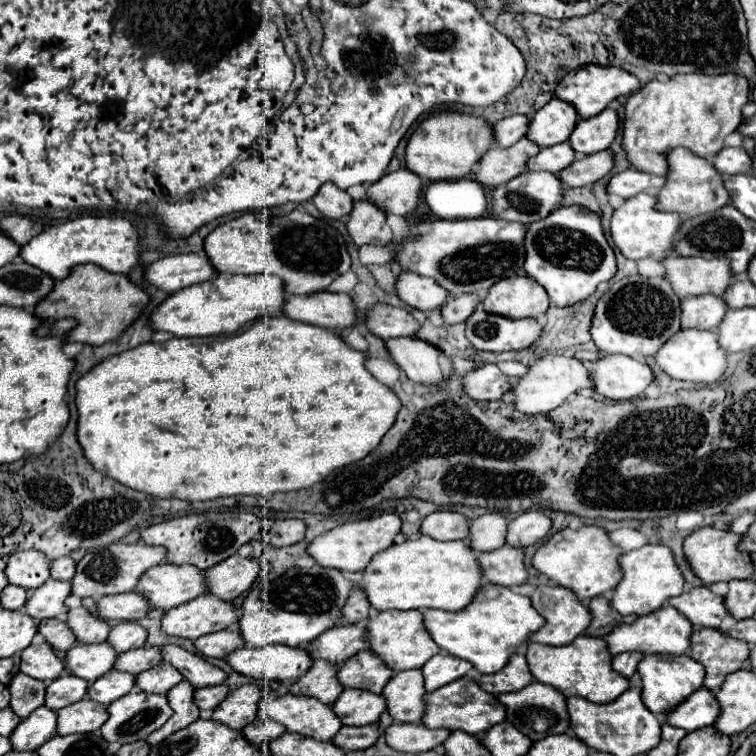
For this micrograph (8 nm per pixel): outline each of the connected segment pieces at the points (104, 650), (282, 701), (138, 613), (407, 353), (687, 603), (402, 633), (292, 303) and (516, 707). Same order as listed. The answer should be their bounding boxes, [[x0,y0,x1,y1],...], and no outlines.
[[64,643,118,683],[258,695,342,741],[96,591,150,621],[386,337,454,385],[668,587,728,627],[364,611,440,673],[284,291,356,331],[496,683,570,741]]

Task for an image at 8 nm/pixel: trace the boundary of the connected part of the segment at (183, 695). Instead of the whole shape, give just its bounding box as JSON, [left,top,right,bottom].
[148,681,198,745]

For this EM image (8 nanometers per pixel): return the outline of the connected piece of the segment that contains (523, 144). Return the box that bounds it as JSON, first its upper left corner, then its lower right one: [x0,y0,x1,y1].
[476,137,540,187]

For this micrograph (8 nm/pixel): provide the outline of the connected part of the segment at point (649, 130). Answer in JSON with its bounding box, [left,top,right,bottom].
[624,75,748,175]

